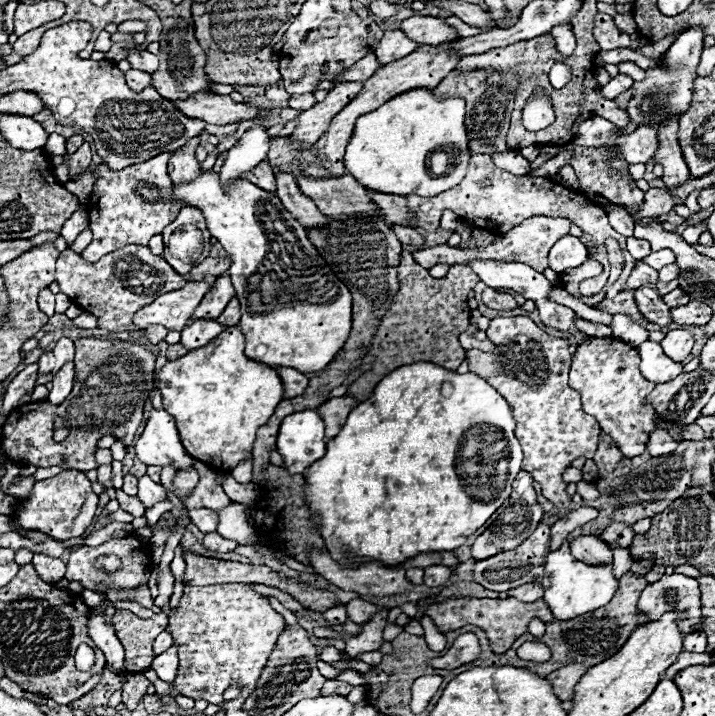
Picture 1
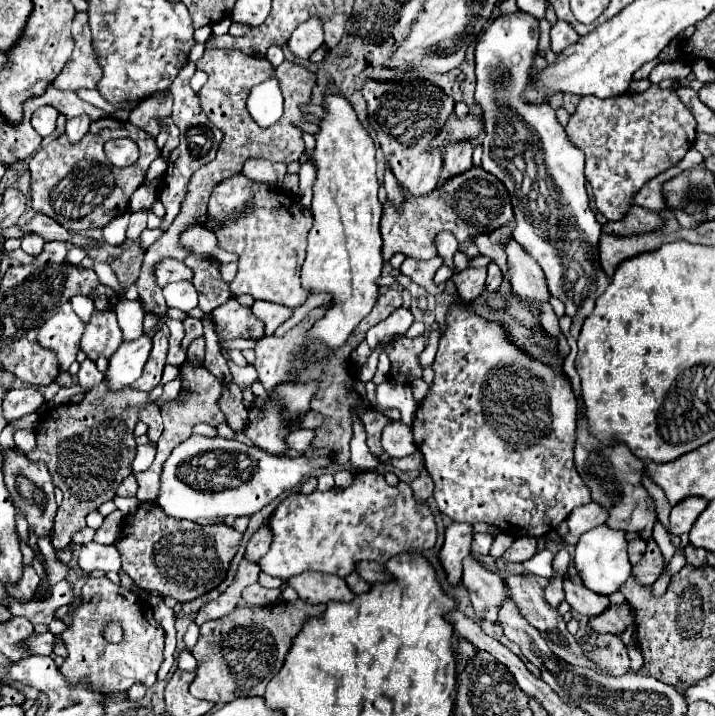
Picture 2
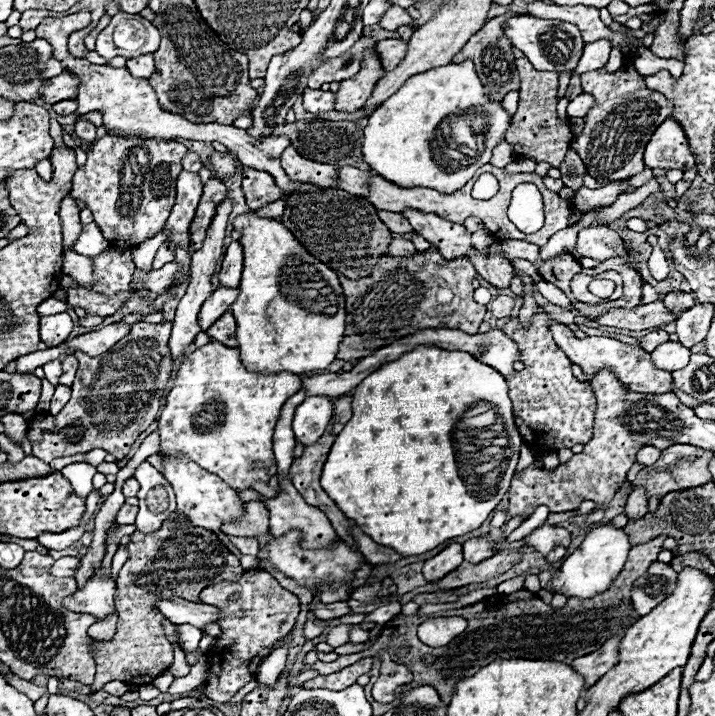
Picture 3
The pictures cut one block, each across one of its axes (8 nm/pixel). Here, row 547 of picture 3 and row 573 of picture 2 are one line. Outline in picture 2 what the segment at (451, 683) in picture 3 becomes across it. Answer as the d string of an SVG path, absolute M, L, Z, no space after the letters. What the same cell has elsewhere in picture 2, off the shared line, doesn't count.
M650 538L648 550L646 550L644 558L632 568L632 574L636 574L636 578L640 578L640 582L644 582L644 584L654 584L662 572L664 572L664 556L662 556L656 540Z

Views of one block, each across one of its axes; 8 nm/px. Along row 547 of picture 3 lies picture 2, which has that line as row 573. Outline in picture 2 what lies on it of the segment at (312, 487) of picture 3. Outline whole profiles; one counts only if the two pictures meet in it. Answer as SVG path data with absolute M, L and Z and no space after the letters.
M352 572L352 574L346 576L346 584L350 586L350 590L352 590L354 594L362 594L362 592L366 592L366 590L370 588L370 584L364 582L356 572Z

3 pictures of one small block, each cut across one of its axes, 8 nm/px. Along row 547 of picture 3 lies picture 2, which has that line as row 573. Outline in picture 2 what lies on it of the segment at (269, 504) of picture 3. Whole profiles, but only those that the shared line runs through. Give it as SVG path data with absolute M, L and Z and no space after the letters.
M304 572L300 576L292 576L286 584L292 586L298 592L298 596L310 604L326 604L330 600L350 602L354 598L350 588L346 586L346 580L342 580L340 576Z

